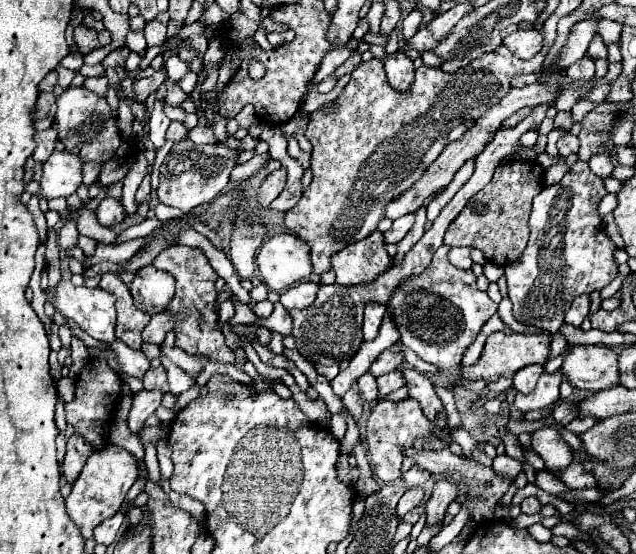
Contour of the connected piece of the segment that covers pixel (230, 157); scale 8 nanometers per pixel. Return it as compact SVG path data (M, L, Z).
M189 139L175 143L161 165L161 185L157 197L161 203L177 207L183 213L189 213L193 207L209 203L215 199L221 189L229 183L229 173L237 163L237 151L217 143L217 145L197 145Z

